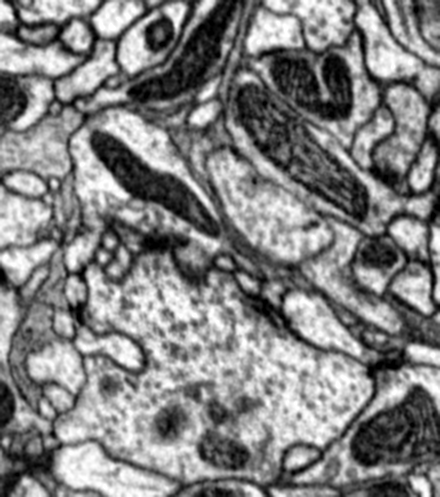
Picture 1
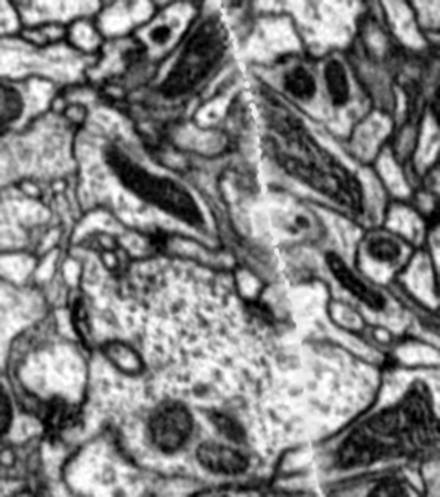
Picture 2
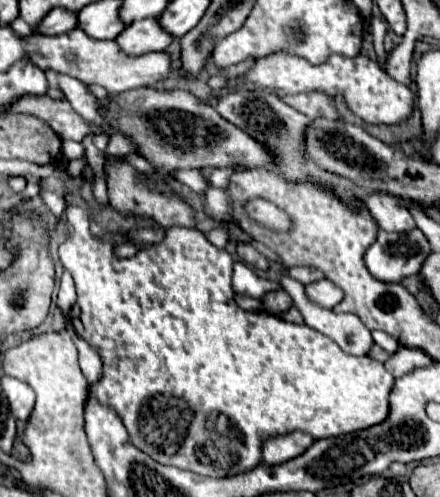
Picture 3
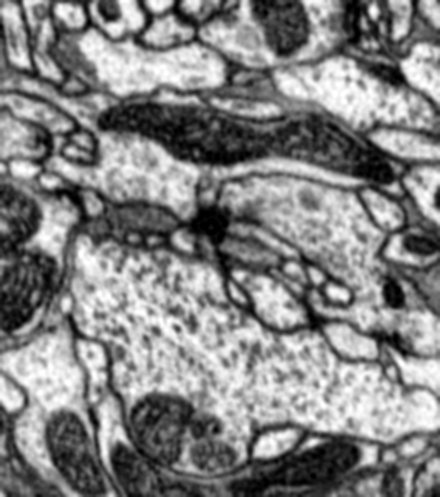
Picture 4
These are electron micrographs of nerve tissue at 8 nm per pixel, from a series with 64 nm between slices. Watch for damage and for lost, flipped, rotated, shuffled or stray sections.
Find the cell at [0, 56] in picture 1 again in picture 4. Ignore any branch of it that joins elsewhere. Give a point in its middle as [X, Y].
[127, 69]

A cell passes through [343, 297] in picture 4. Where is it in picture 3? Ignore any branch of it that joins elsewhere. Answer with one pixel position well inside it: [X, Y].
[325, 293]

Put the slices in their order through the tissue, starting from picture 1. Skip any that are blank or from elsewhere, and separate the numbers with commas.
1, 2, 3, 4

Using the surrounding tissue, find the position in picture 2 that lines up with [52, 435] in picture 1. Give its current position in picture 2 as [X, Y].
[53, 439]

